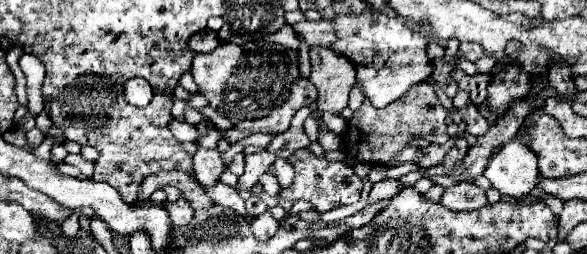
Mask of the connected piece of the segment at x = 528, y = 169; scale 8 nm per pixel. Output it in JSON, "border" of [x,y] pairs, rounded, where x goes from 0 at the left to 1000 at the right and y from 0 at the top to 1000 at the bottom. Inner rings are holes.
{"border":[[[871,551],[840,598],[823,693],[857,772],[884,780],[911,740],[918,693],[915,622],[901,575],[884,551]]]}

